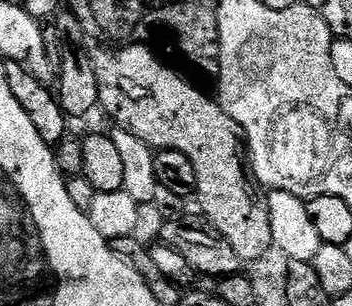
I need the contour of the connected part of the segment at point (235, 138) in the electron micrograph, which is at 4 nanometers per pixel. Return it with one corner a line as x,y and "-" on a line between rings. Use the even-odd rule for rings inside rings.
140,43
122,47
99,47
94,50
93,67
97,71
97,91
102,112
107,112
116,121
114,124
118,128
137,135
137,139
151,146
152,150
172,149
186,155
189,163
193,163
193,171
197,171
195,191
197,201
203,204
203,209
207,212
206,220
229,243
229,247
237,251
240,262
250,263
261,259
275,243
273,227
269,223
266,204
260,198
258,201
251,197
251,189
247,186
249,173
241,152
241,130
238,123
219,106
214,96
206,97
181,74
174,73
167,65
162,65
147,48
146,44

